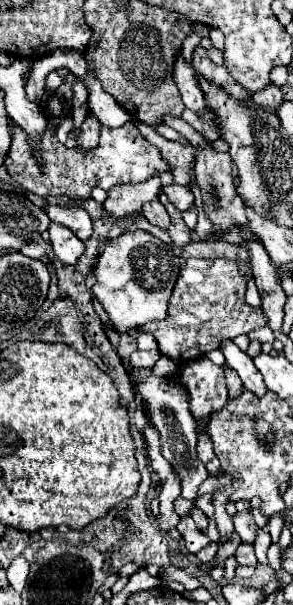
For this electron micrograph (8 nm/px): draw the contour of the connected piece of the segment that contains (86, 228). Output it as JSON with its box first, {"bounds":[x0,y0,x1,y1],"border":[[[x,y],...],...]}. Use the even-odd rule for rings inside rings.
{"bounds":[45,205,93,241],"border":[[[49,205],[45,211],[47,211],[51,221],[69,227],[81,241],[87,241],[91,237],[91,233],[93,233],[91,217],[89,217],[89,213],[85,209],[81,209],[81,207]]]}

